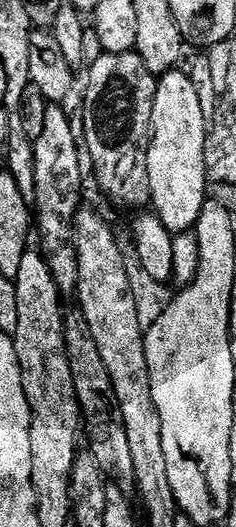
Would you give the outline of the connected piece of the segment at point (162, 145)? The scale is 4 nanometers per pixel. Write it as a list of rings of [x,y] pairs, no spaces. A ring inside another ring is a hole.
[[[174,69],[157,79],[157,92],[154,95],[153,133],[149,140],[149,156],[147,157],[149,197],[152,210],[170,233],[192,232],[199,221],[199,213],[207,202],[204,163],[207,138],[205,123],[207,123],[207,117],[203,113],[203,105],[199,105],[199,93],[195,93],[193,80],[186,72],[184,75],[181,69]]]

